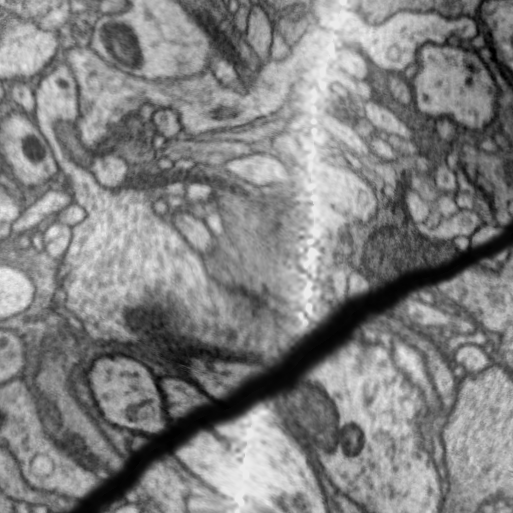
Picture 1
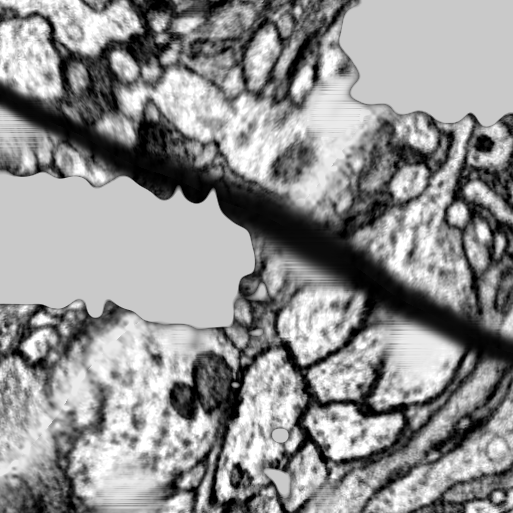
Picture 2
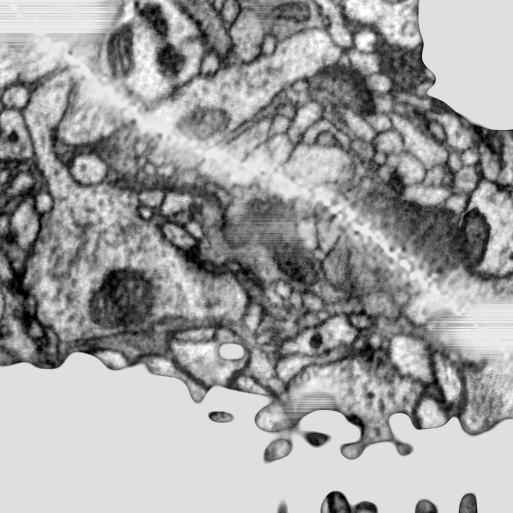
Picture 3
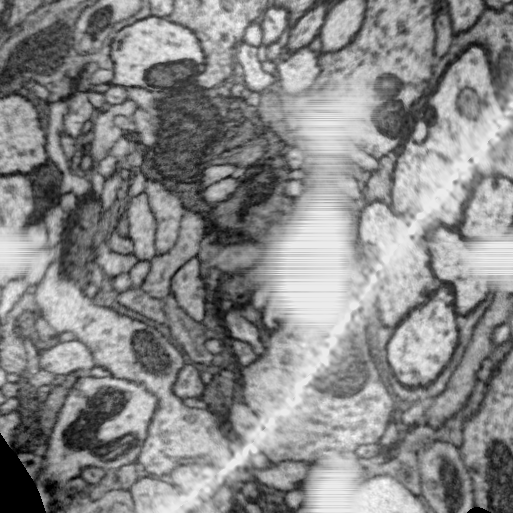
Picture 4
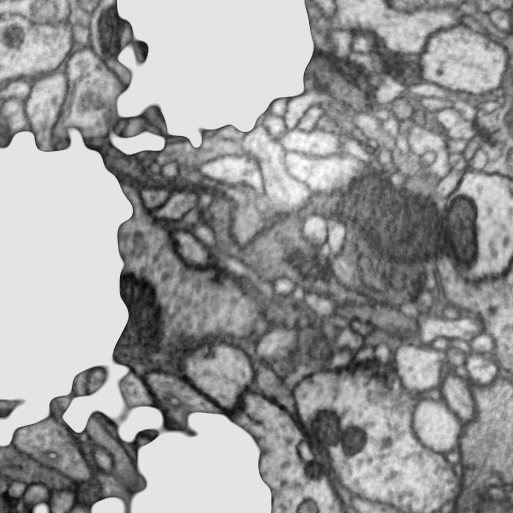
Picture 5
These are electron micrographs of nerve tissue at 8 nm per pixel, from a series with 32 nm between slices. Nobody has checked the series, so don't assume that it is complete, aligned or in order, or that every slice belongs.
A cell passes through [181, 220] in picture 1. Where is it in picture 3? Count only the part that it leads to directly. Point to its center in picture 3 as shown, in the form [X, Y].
[178, 238]

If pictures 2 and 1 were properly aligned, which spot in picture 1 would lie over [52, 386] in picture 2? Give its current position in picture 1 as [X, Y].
[455, 394]

